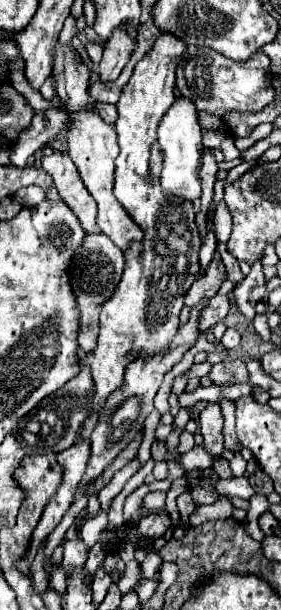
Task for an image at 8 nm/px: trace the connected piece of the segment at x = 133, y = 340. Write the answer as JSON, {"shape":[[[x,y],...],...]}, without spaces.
{"shape":[[[162,34],[154,48],[136,64],[134,74],[124,86],[124,92],[118,102],[118,120],[114,124],[118,132],[118,144],[120,154],[116,158],[116,186],[114,196],[122,204],[122,208],[128,212],[128,216],[142,228],[144,236],[140,242],[128,244],[128,250],[124,252],[126,268],[124,274],[114,290],[114,294],[102,304],[100,308],[100,332],[96,340],[96,348],[92,352],[86,352],[80,356],[80,364],[88,366],[94,380],[92,390],[92,408],[82,424],[78,440],[58,452],[56,460],[64,468],[64,478],[58,488],[58,492],[50,498],[50,502],[44,508],[44,514],[32,532],[32,540],[28,546],[28,552],[24,558],[18,560],[20,572],[28,574],[30,564],[40,548],[42,542],[48,540],[52,530],[60,524],[62,516],[74,502],[74,496],[78,492],[78,484],[84,476],[86,462],[90,458],[90,432],[94,430],[98,422],[98,412],[104,406],[106,398],[120,388],[124,380],[126,366],[132,360],[148,358],[154,354],[162,354],[168,350],[168,344],[172,342],[172,336],[176,336],[180,326],[180,310],[184,306],[184,296],[196,276],[200,274],[200,236],[194,222],[194,206],[188,200],[180,200],[176,196],[166,196],[160,180],[150,178],[148,160],[150,160],[150,146],[156,140],[156,128],[164,116],[164,112],[174,104],[174,84],[176,84],[176,64],[180,56],[184,54],[186,44],[182,40],[176,40],[176,36]]]}

